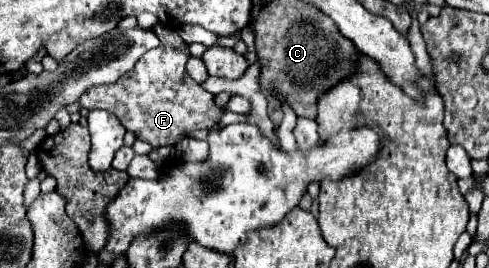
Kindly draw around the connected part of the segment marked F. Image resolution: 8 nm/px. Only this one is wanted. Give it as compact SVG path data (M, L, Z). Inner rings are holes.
M158 45L156 49L150 49L126 75L122 75L116 83L108 83L102 87L90 87L80 99L80 105L88 111L92 109L106 109L114 113L124 129L132 131L138 139L148 141L152 147L170 147L176 145L186 133L196 129L212 129L218 125L222 117L222 109L216 107L214 95L204 91L186 71L186 61L190 59L188 45L184 47L172 47L172 45Z

